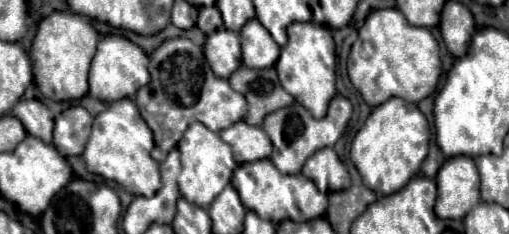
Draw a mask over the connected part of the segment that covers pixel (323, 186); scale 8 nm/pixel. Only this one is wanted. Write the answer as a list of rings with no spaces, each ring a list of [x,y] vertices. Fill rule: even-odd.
[[[321,148],[303,164],[303,176],[315,182],[319,192],[331,194],[351,186],[351,178],[333,148]]]

